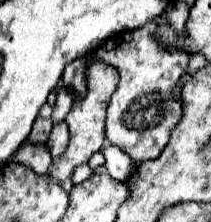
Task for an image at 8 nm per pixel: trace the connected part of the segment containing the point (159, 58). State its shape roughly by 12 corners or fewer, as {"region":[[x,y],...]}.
{"region":[[157,22],[121,32],[63,72],[83,92],[99,58],[121,80],[107,138],[135,164],[155,160],[183,118],[173,96],[191,56]]}

